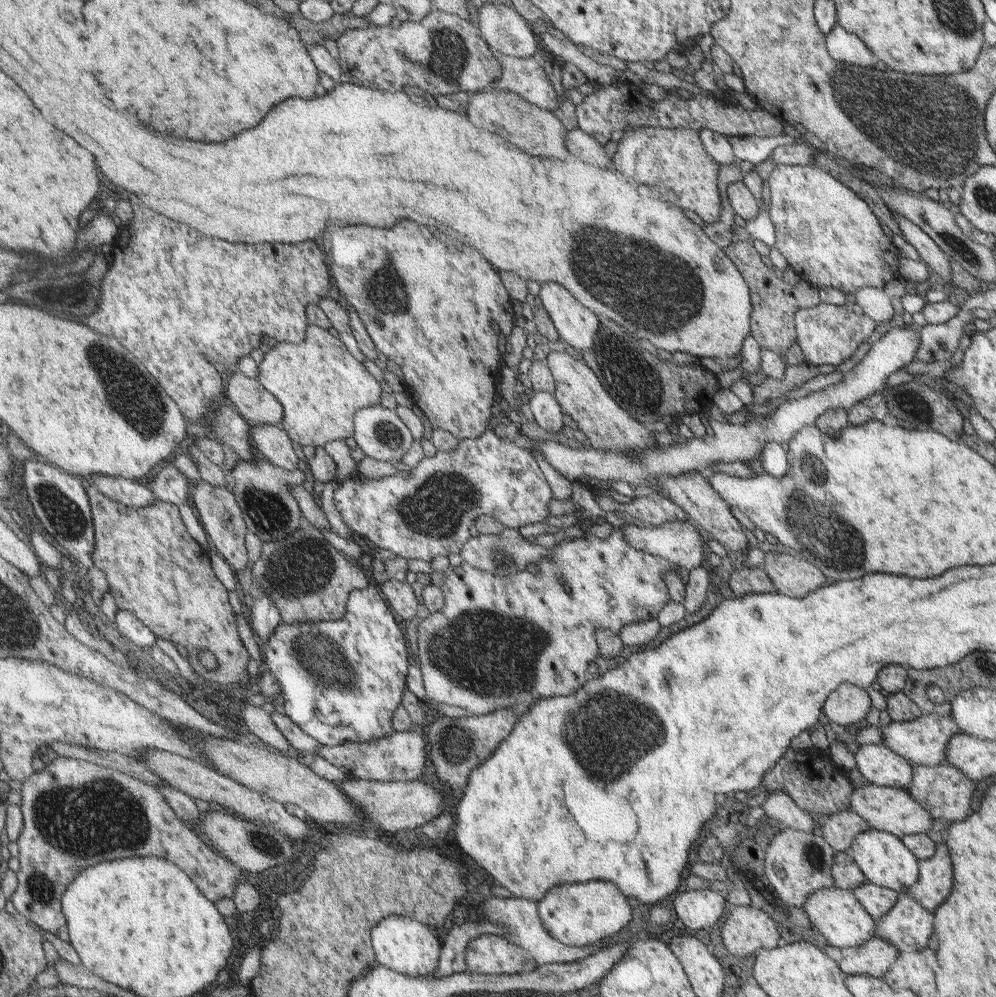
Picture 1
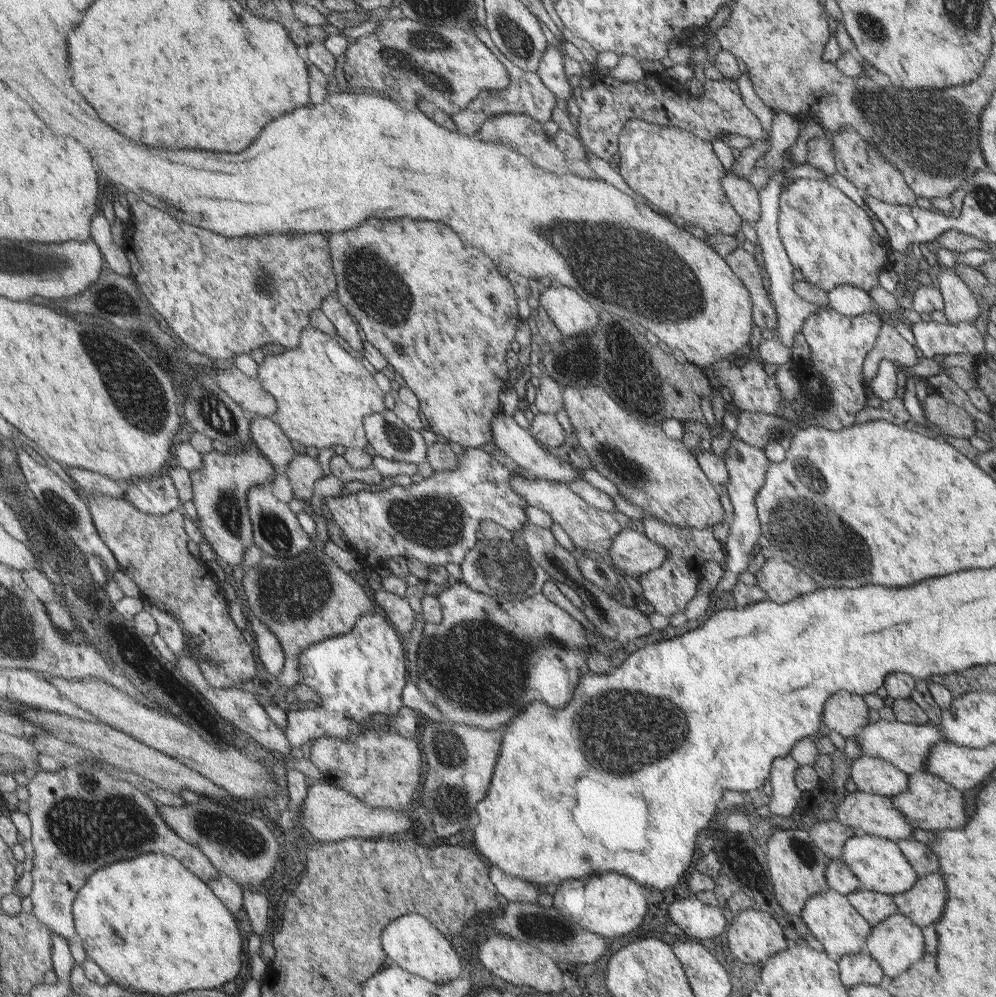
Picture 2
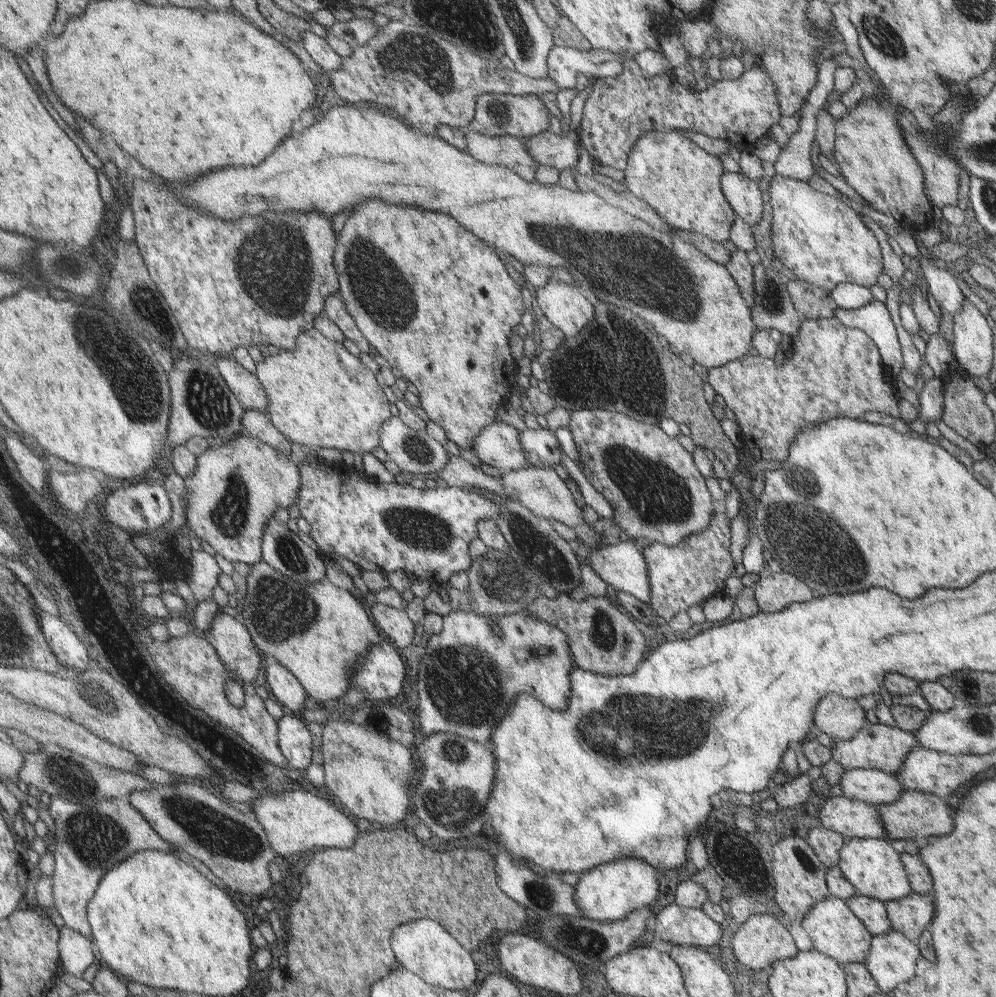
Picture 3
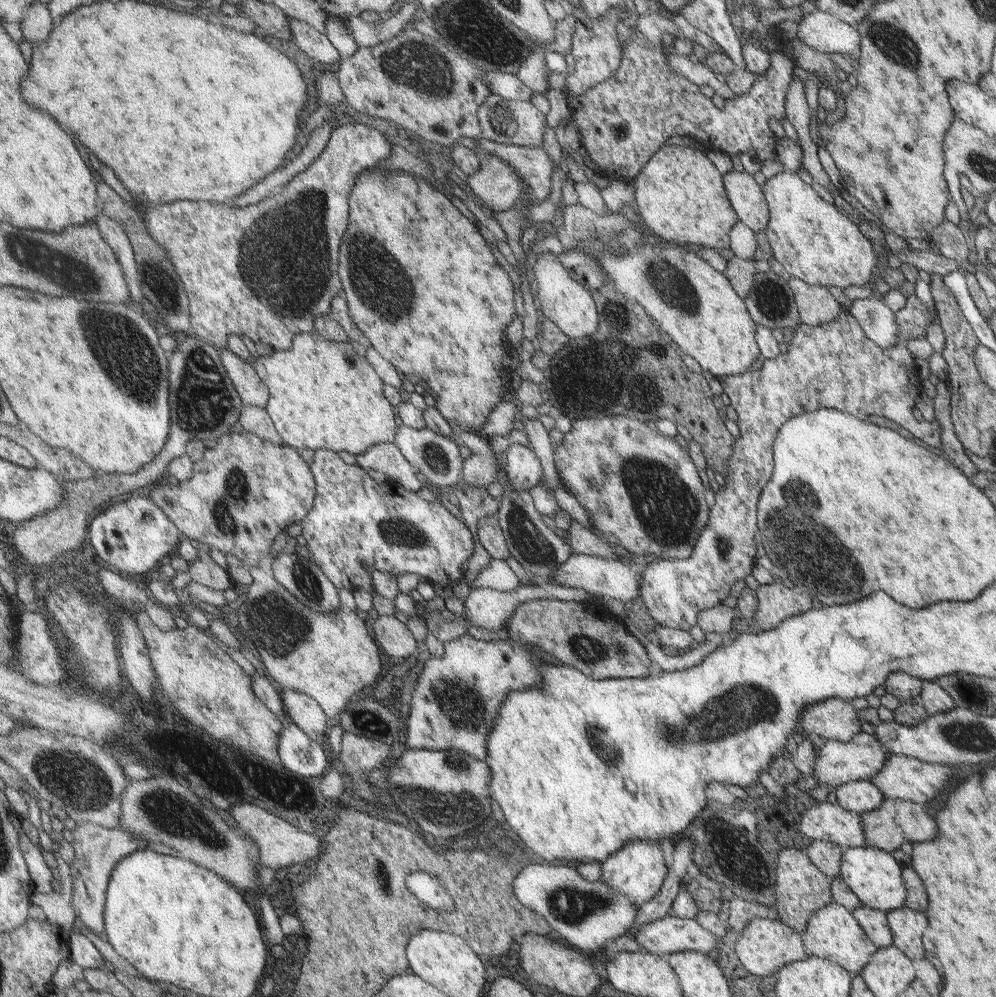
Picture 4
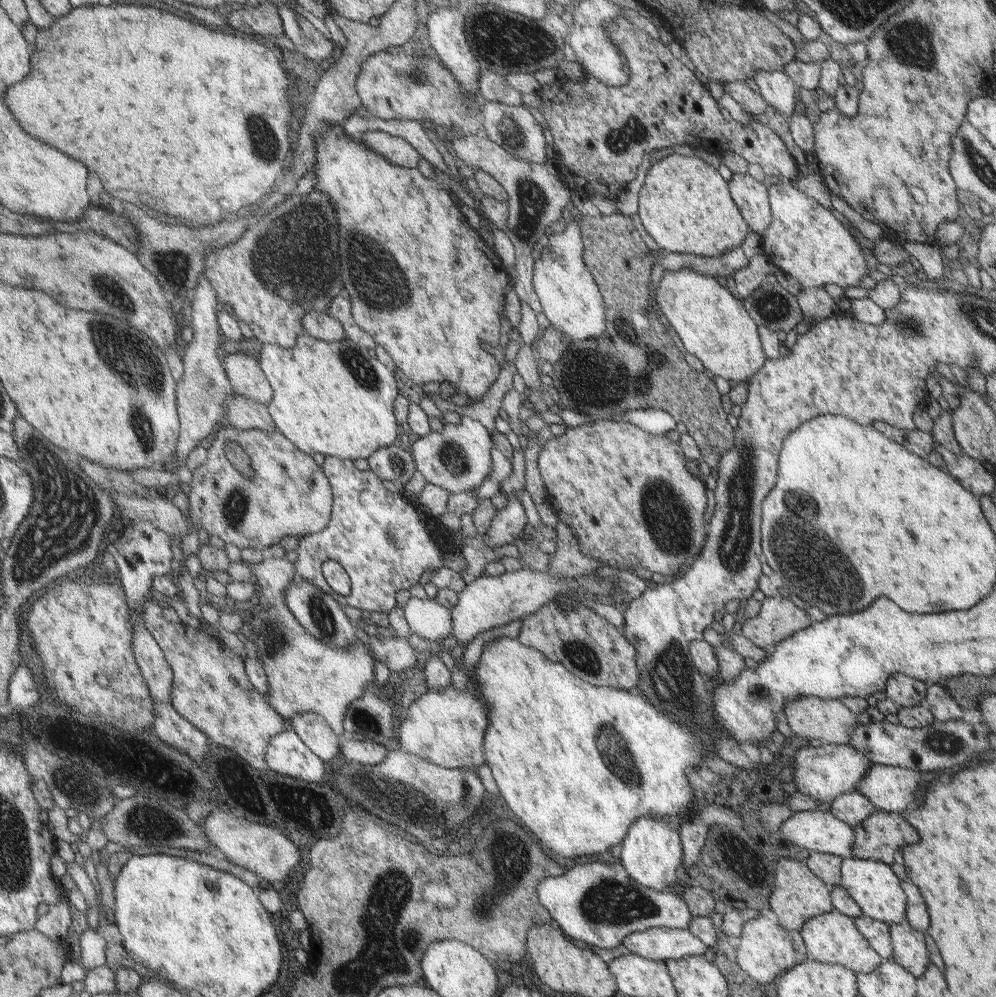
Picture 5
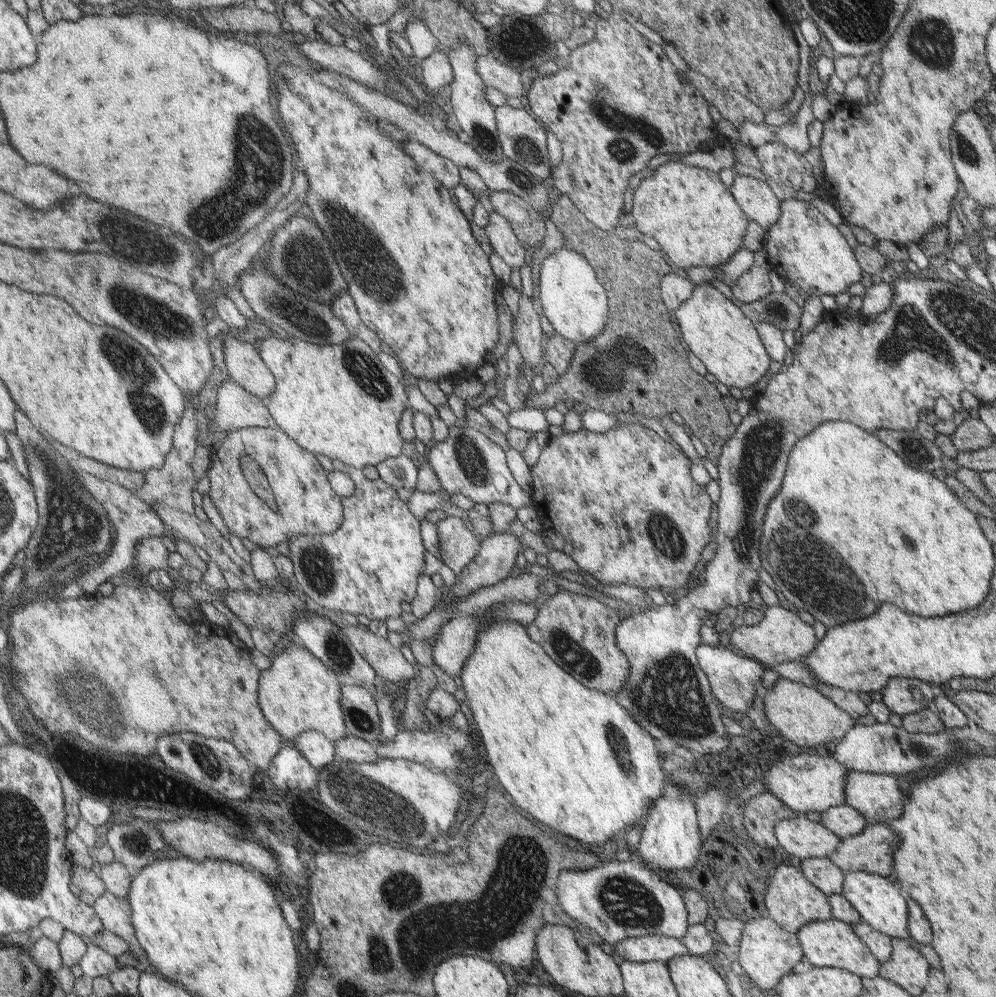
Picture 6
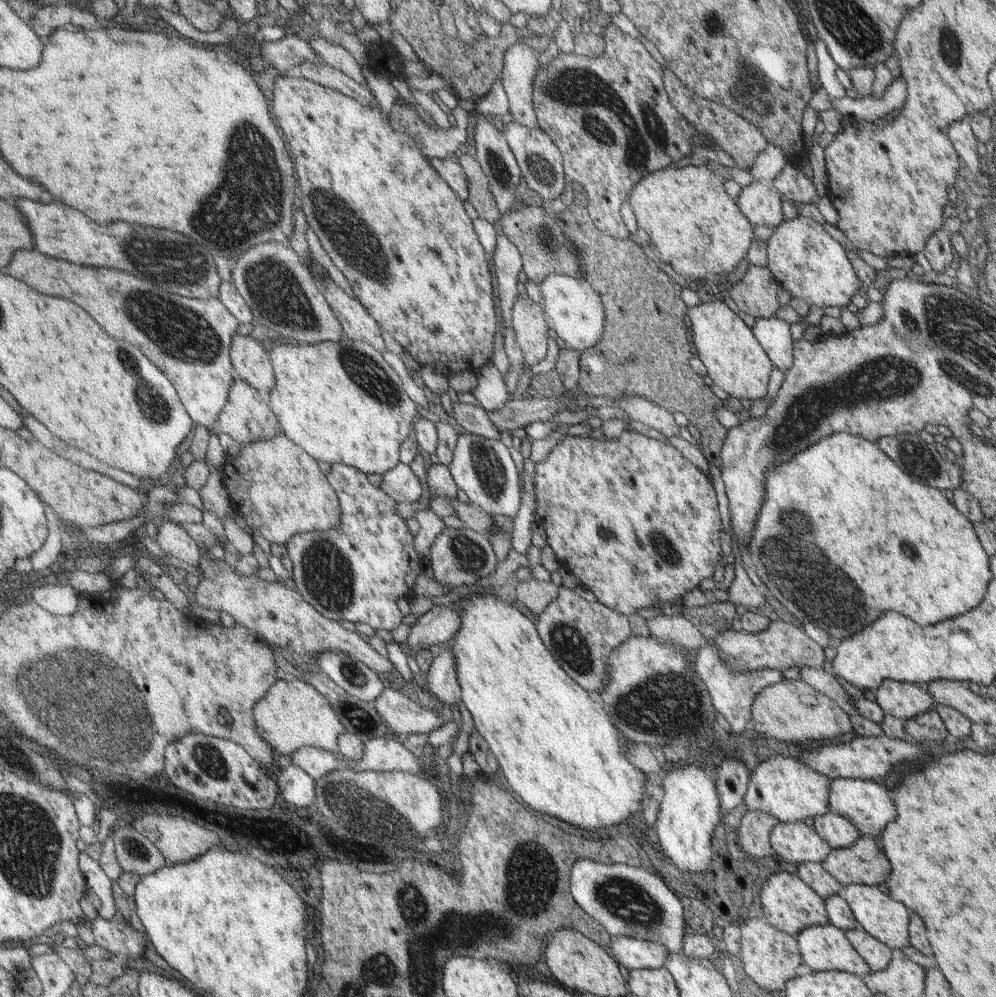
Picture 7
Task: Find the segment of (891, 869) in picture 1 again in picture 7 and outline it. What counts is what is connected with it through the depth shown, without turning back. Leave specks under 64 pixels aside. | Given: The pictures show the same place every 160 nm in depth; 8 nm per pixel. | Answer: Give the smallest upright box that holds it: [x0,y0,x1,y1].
[842,885,907,951]

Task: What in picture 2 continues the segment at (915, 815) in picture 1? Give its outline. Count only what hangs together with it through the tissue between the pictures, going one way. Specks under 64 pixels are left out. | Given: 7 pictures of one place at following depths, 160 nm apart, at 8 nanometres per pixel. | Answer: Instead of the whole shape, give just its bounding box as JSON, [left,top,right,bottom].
[835,790,915,840]

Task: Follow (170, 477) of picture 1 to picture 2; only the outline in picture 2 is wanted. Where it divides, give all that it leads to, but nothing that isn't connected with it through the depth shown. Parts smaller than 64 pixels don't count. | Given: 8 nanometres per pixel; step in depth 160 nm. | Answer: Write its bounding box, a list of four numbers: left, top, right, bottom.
[125,475,182,514]

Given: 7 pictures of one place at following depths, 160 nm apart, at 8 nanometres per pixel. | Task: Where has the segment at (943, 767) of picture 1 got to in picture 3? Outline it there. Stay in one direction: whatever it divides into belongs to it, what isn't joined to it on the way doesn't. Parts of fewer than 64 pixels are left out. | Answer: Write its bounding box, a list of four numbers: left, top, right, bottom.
[879,790,955,840]

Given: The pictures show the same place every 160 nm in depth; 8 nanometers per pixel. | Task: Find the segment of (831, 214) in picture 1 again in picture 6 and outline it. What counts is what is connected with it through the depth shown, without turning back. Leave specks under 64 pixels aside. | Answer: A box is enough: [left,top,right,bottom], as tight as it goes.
[763,199,861,294]

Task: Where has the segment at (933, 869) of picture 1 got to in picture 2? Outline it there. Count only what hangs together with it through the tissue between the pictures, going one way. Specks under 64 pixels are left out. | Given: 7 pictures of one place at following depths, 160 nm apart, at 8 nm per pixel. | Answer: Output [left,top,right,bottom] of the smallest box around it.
[892,872,945,929]

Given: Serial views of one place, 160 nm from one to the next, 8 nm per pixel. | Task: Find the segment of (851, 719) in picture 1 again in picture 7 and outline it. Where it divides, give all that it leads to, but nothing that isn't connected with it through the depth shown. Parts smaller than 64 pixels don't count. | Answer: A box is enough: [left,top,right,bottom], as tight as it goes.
[750,678,852,747]

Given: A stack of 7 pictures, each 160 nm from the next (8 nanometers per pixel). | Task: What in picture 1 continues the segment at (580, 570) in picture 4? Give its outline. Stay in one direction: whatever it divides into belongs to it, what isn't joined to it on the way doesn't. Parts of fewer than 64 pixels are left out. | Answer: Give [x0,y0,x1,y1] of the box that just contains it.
[620,520,705,570]

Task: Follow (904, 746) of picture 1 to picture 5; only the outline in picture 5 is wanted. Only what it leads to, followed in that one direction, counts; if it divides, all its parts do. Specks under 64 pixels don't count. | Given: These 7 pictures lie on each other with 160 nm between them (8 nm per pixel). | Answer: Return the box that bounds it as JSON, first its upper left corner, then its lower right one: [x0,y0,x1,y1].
[790,743,871,804]

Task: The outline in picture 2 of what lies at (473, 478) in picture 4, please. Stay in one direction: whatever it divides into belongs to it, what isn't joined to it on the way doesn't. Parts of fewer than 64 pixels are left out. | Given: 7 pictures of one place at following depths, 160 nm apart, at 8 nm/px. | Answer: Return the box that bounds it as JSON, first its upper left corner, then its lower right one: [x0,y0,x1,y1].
[491,412,583,484]

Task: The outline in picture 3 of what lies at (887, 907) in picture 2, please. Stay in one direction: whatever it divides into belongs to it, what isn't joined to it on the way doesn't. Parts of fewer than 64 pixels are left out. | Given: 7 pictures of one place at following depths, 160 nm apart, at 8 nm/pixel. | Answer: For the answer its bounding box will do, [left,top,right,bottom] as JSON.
[846,894,890,938]

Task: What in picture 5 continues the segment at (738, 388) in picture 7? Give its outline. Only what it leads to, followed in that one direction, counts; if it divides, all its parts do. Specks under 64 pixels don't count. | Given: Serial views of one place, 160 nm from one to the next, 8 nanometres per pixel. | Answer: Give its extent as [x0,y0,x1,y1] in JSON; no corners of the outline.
[655,268,765,384]

